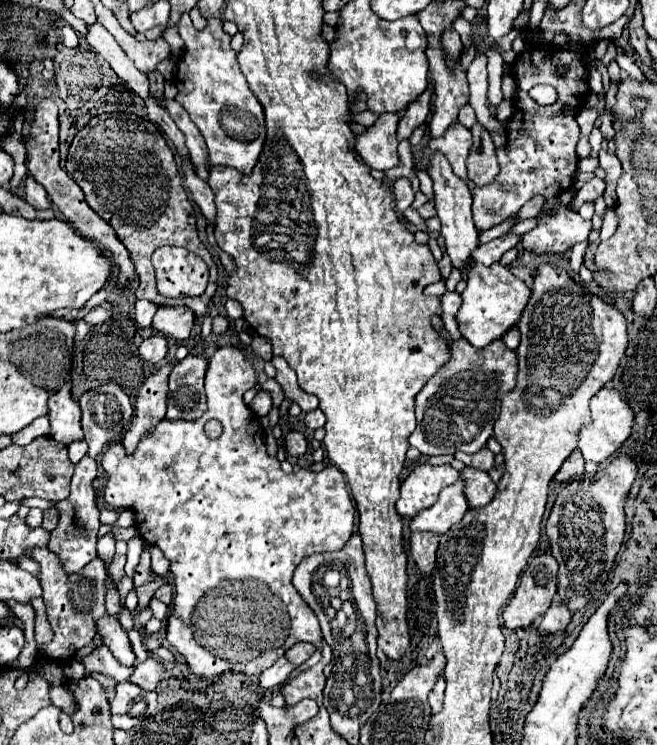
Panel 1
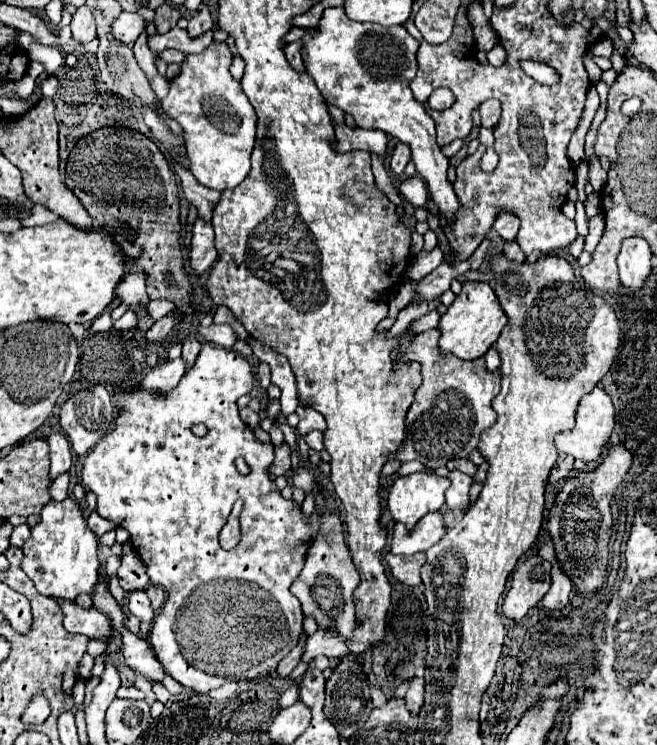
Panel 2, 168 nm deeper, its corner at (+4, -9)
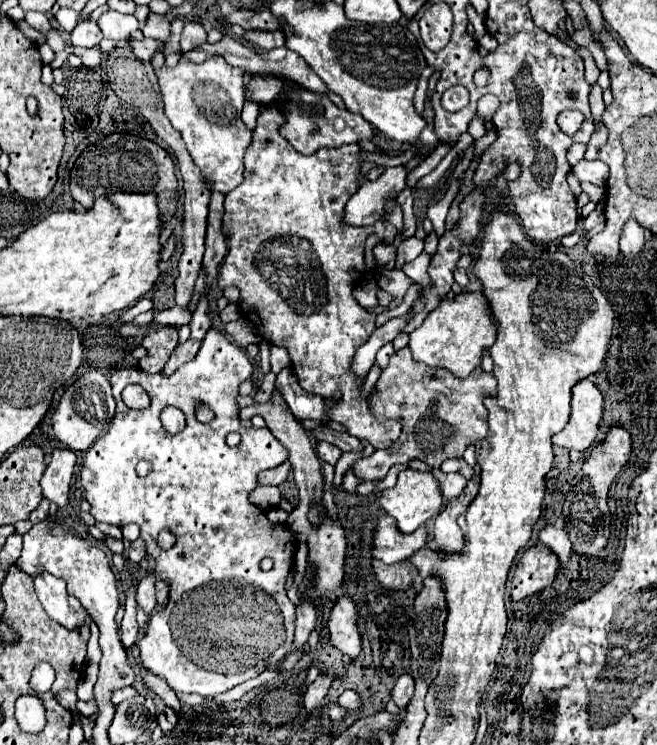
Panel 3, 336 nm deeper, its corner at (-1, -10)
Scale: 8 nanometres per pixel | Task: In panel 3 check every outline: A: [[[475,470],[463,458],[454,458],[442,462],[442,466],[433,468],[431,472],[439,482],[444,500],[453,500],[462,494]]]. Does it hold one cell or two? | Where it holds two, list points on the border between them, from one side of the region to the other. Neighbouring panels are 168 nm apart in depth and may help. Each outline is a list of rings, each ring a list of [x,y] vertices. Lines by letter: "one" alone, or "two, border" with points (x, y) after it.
A: two, border (438, 468), (460, 473), (466, 480)

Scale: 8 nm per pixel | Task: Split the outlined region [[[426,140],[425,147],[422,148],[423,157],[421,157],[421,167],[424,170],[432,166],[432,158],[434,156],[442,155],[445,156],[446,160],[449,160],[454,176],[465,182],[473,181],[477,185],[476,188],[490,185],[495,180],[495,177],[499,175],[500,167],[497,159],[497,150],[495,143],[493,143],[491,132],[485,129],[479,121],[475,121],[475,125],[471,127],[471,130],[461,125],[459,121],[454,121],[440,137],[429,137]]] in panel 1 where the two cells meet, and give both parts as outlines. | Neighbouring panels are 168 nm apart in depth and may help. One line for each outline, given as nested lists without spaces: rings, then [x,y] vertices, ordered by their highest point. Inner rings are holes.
[[[454,121],[440,137],[429,137],[426,140],[425,147],[422,148],[423,157],[421,157],[421,167],[424,170],[432,166],[434,156],[442,155],[449,160],[454,176],[465,182],[470,180],[466,161],[474,143],[473,135],[467,127],[461,125],[459,121]]]
[[[475,121],[470,131],[474,145],[466,161],[469,179],[477,185],[476,188],[486,187],[500,172],[497,150],[491,132],[479,121]]]

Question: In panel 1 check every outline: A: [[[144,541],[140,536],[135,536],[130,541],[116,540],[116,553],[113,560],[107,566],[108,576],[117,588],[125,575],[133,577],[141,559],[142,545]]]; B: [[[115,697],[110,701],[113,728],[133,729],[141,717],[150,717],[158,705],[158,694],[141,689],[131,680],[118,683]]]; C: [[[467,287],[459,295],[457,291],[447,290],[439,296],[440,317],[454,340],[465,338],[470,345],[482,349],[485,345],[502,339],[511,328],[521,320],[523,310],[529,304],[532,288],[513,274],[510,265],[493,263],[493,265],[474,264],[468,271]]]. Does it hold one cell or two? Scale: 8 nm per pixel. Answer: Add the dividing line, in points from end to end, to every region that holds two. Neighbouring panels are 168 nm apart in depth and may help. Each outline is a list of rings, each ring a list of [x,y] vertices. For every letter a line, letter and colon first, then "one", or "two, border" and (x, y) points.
A: two, border (127, 543), (123, 567), (125, 574)
B: one
C: two, border (460, 294), (461, 303), (455, 315), (455, 321), (462, 337)

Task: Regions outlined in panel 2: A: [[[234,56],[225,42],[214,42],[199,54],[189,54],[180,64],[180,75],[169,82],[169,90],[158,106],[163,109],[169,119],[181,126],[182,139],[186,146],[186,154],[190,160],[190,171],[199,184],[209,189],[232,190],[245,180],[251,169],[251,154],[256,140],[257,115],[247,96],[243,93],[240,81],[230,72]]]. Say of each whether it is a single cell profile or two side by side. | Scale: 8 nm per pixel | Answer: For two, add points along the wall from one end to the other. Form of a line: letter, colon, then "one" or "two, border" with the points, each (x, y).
A: one

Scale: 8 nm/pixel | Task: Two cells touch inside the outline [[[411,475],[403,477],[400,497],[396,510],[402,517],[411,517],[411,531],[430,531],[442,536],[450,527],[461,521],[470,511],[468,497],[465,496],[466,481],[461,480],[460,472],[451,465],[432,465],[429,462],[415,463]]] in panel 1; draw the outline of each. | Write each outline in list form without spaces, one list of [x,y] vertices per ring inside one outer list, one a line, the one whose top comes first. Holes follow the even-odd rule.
[[[415,463],[411,475],[403,477],[396,510],[402,517],[415,517],[433,507],[442,489],[460,479],[460,472],[451,465]]]
[[[457,480],[440,491],[433,507],[412,518],[411,531],[430,531],[442,536],[450,527],[461,521],[470,511],[468,497],[465,496],[466,481]]]

